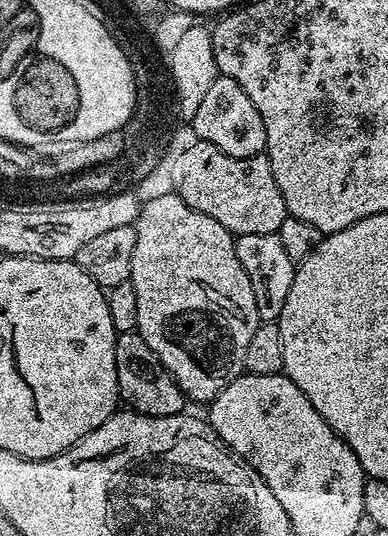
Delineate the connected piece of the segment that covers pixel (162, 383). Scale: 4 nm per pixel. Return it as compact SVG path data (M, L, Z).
M118 332L115 342L115 374L117 390L122 401L125 400L130 409L142 412L145 416L179 416L186 411L187 397L175 378L159 362L159 358L147 346L140 332Z

